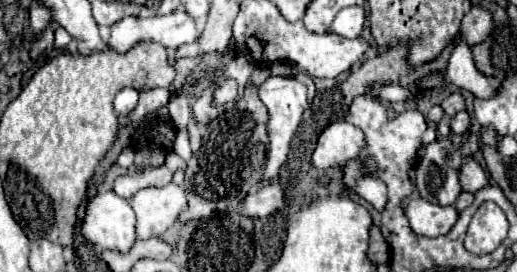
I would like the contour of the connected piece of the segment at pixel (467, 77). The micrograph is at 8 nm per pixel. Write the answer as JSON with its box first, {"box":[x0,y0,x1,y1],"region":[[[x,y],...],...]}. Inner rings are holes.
{"box":[446,42,498,100],"region":[[[460,42],[450,60],[448,60],[448,68],[446,68],[446,80],[450,84],[456,84],[464,90],[470,90],[476,98],[484,98],[484,100],[490,100],[498,94],[498,86],[492,86],[492,82],[476,70],[474,66],[474,60],[472,60],[472,52],[470,48]]]}

